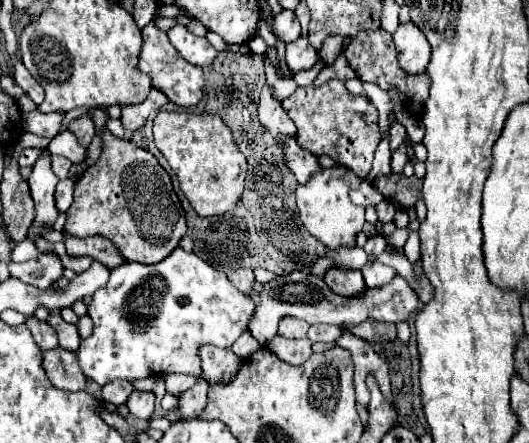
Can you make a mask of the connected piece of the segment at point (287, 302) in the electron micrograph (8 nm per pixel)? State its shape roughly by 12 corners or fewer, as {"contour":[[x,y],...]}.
{"contour":[[304,271],[272,279],[248,321],[268,345],[284,317],[400,323],[420,301],[402,277],[340,297]]}

